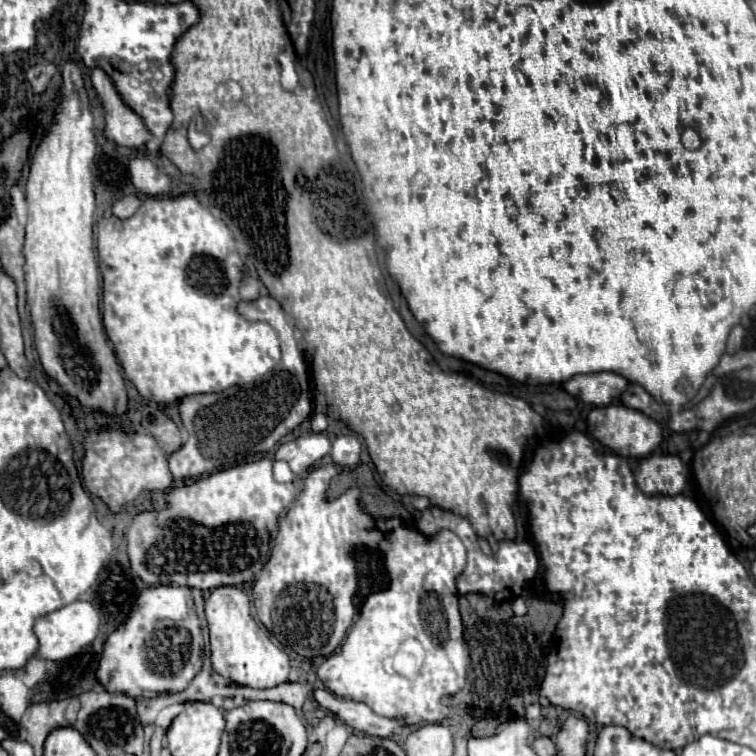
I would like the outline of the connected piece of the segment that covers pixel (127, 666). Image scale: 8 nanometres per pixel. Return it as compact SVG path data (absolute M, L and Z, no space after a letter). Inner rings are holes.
M156 585L140 593L136 609L104 645L96 671L106 691L122 691L134 699L184 691L202 667L202 631L190 587Z

